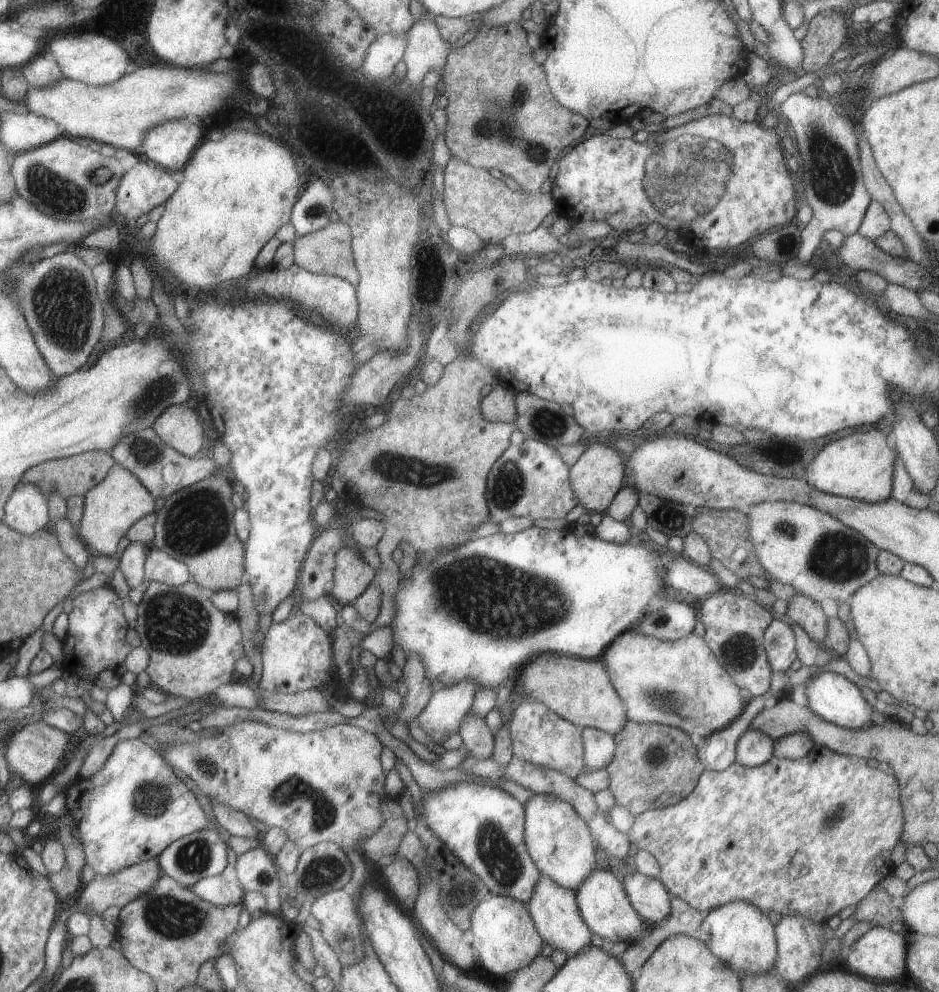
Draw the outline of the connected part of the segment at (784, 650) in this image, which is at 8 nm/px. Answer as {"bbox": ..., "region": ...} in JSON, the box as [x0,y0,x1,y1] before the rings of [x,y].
{"bbox":[762,619,796,673],"region":[[[771,619],[765,628],[762,638],[762,645],[771,667],[771,670],[789,673],[789,665],[796,657],[795,635],[786,620]]]}

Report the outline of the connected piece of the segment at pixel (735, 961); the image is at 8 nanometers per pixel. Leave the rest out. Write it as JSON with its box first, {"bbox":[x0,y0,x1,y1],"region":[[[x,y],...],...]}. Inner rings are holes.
{"bbox":[699,900,776,976],"region":[[[734,900],[705,913],[699,927],[699,940],[739,976],[744,972],[761,974],[773,968],[776,957],[774,924],[757,906],[744,900]]]}

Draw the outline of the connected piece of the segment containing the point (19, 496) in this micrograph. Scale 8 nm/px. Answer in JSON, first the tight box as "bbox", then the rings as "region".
{"bbox":[2,482,48,535],"region":[[[19,482],[4,504],[2,521],[24,535],[48,528],[47,500],[35,485]]]}

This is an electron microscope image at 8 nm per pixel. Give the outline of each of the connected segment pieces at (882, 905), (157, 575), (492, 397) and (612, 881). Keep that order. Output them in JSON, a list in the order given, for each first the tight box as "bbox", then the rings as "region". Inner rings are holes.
[{"bbox":[852,886,902,927],"region":[[[875,886],[855,905],[852,916],[856,922],[869,921],[874,926],[887,927],[902,916],[896,901],[886,891]]]},{"bbox":[144,547,191,587],"region":[[[149,547],[144,560],[144,582],[157,581],[176,587],[191,580],[188,568],[157,548]]]},{"bbox":[480,384,516,424],"region":[[[495,384],[480,400],[481,416],[492,423],[513,424],[516,408],[514,407],[514,394],[508,385]]]},{"bbox":[574,867,650,944],"region":[[[593,867],[574,890],[577,910],[588,926],[589,932],[609,942],[622,941],[628,944],[640,939],[641,933],[650,927],[631,906],[626,891],[619,880],[609,871],[601,867]]]}]

